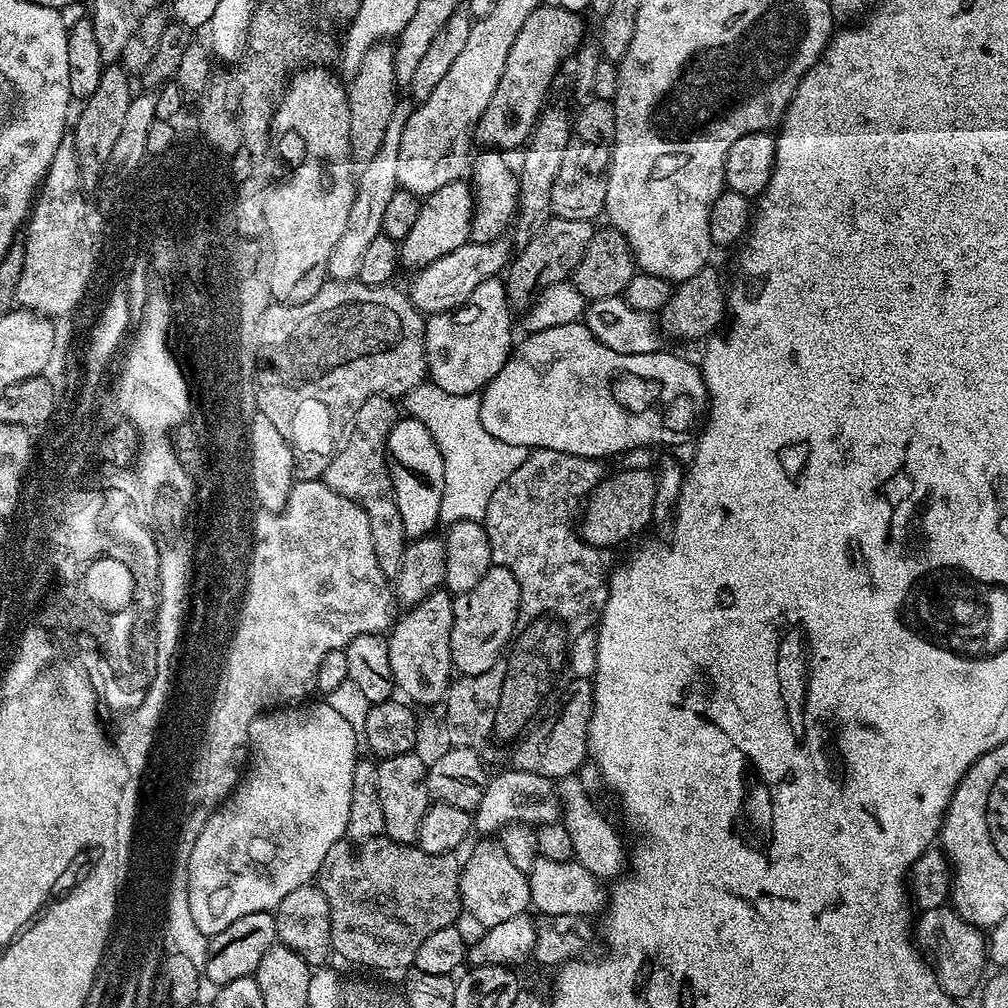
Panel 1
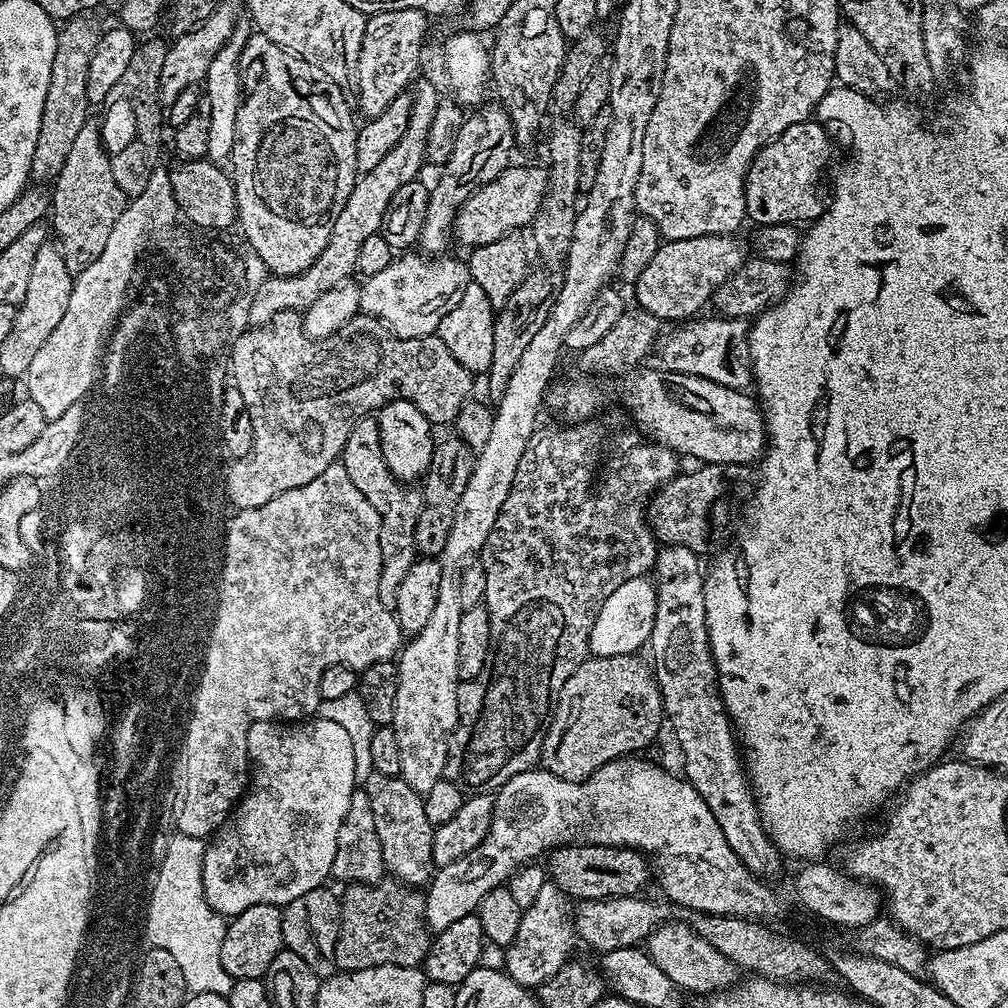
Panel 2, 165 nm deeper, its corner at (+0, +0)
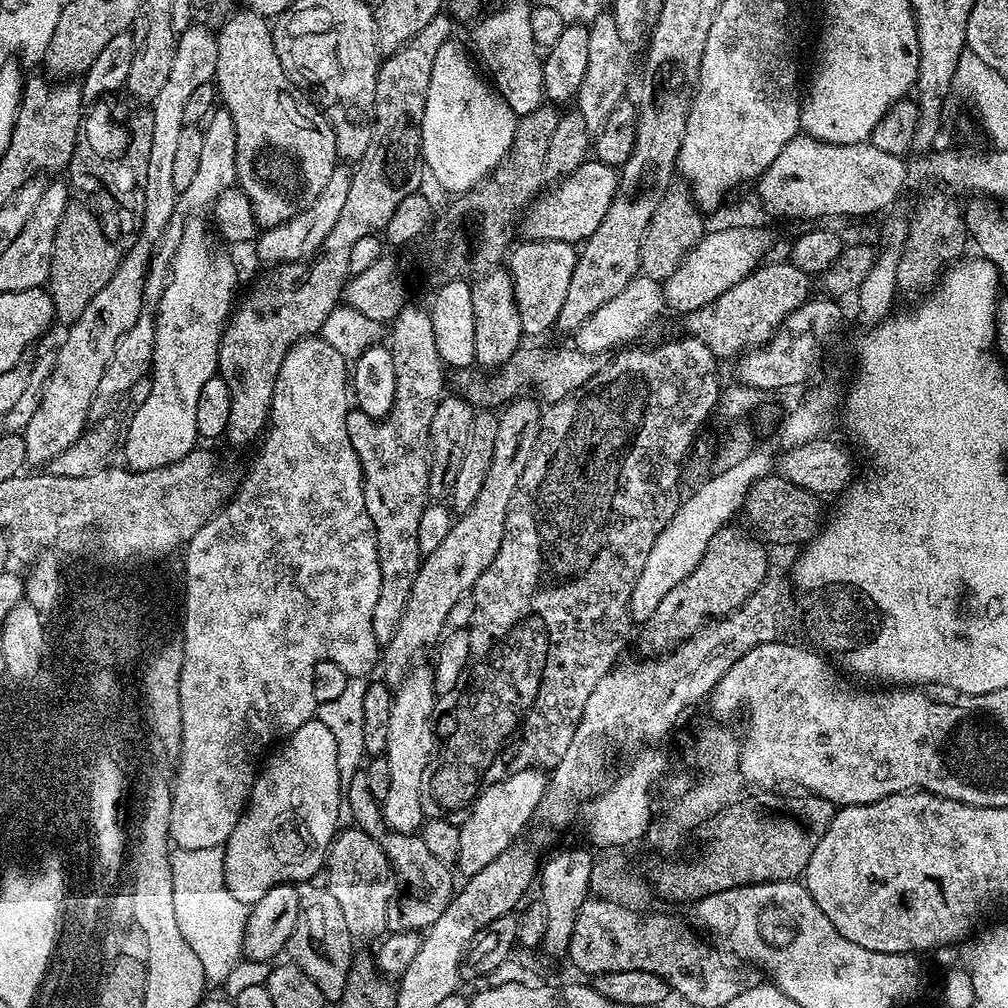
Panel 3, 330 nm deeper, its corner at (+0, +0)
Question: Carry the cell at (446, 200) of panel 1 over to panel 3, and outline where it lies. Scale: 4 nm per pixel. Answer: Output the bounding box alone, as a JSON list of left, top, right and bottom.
[518,160,617,246]

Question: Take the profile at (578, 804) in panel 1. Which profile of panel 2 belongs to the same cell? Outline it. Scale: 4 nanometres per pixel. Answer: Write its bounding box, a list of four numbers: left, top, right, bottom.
[646,923,737,994]

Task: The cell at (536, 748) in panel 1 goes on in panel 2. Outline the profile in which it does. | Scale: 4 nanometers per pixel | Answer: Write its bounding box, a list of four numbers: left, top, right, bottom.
[539,654,666,784]

